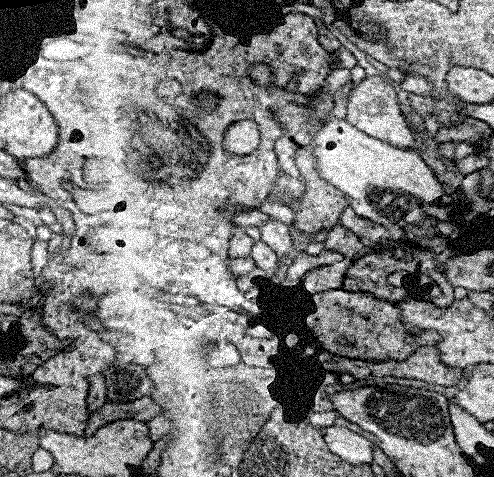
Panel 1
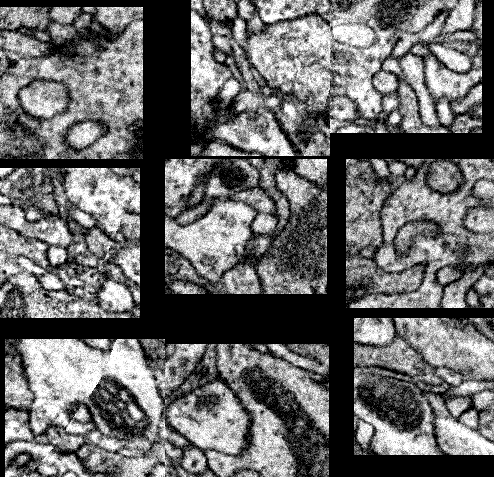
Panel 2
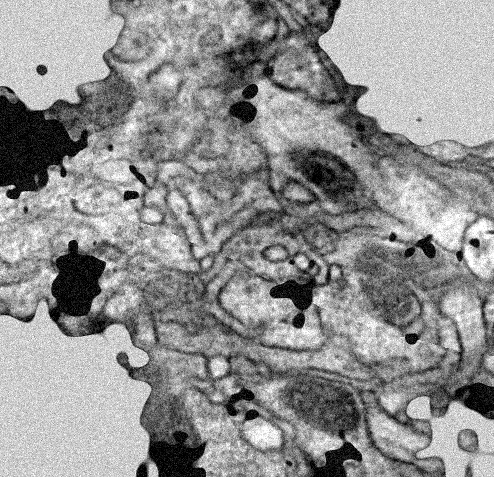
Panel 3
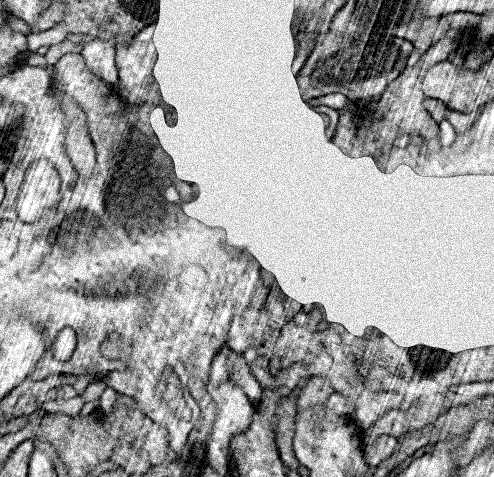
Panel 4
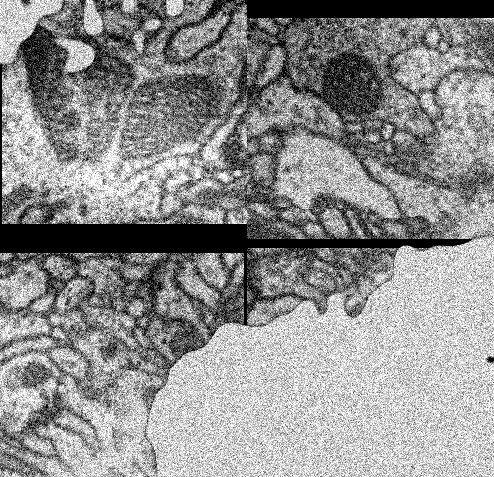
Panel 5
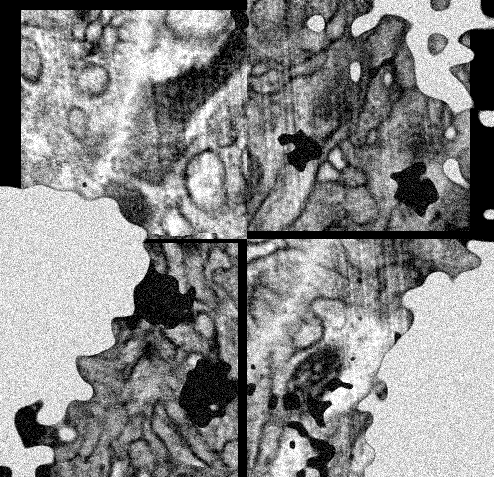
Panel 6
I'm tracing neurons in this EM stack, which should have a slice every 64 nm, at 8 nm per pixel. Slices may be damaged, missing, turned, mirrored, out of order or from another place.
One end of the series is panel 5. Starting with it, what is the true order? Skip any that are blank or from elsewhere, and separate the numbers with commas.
5, 4, 6, 2, 3, 1

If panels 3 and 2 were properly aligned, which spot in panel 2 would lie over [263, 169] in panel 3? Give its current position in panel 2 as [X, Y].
[25, 411]

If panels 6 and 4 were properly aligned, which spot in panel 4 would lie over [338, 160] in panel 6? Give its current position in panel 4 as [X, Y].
[445, 131]

